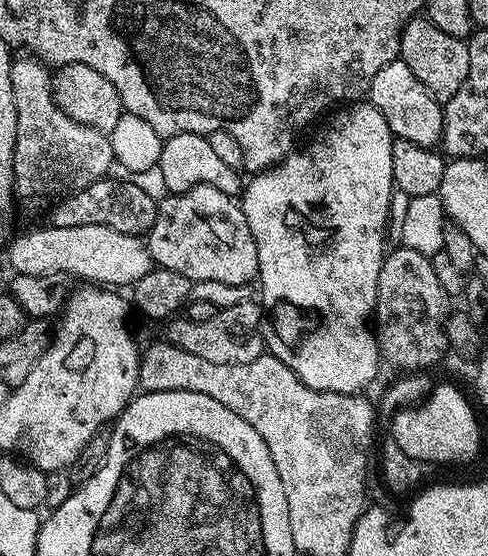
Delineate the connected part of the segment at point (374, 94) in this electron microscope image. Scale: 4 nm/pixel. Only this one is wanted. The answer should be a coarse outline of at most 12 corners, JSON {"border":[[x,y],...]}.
{"border":[[399,59],[371,79],[367,97],[394,138],[430,147],[445,118]]}

